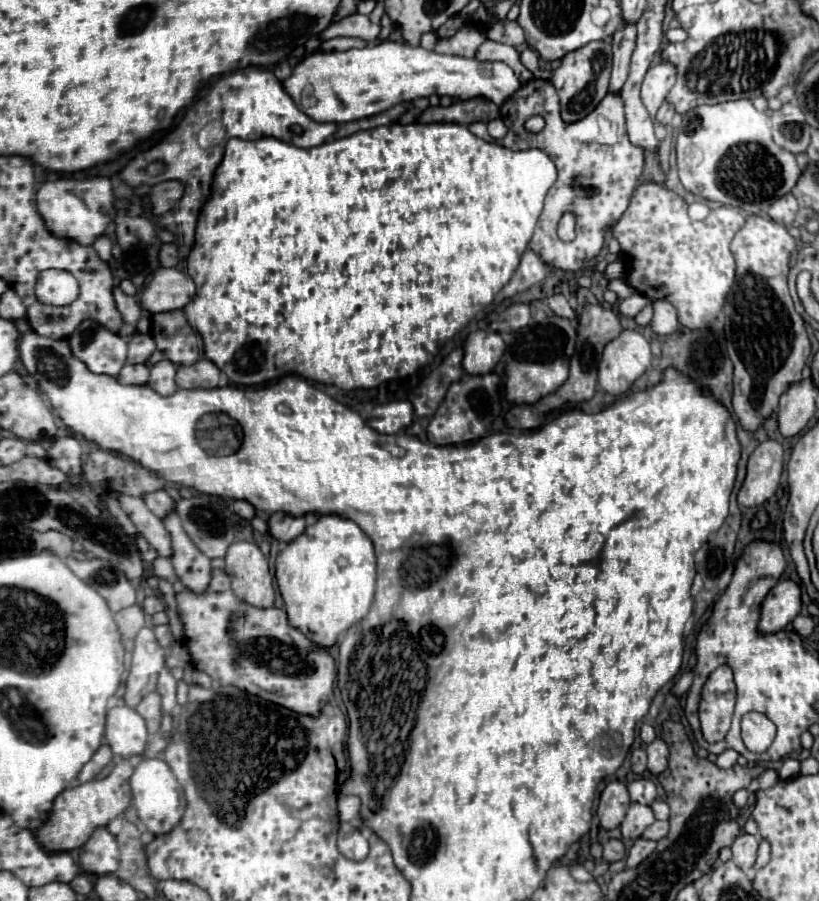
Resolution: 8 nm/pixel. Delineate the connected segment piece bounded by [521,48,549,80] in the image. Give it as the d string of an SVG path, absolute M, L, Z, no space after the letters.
M531 48L523 50L523 52L521 52L521 62L523 62L523 66L533 74L533 78L545 78L545 80L549 78L549 72L545 72L545 70L541 68L539 56L537 56L535 50L531 50Z

